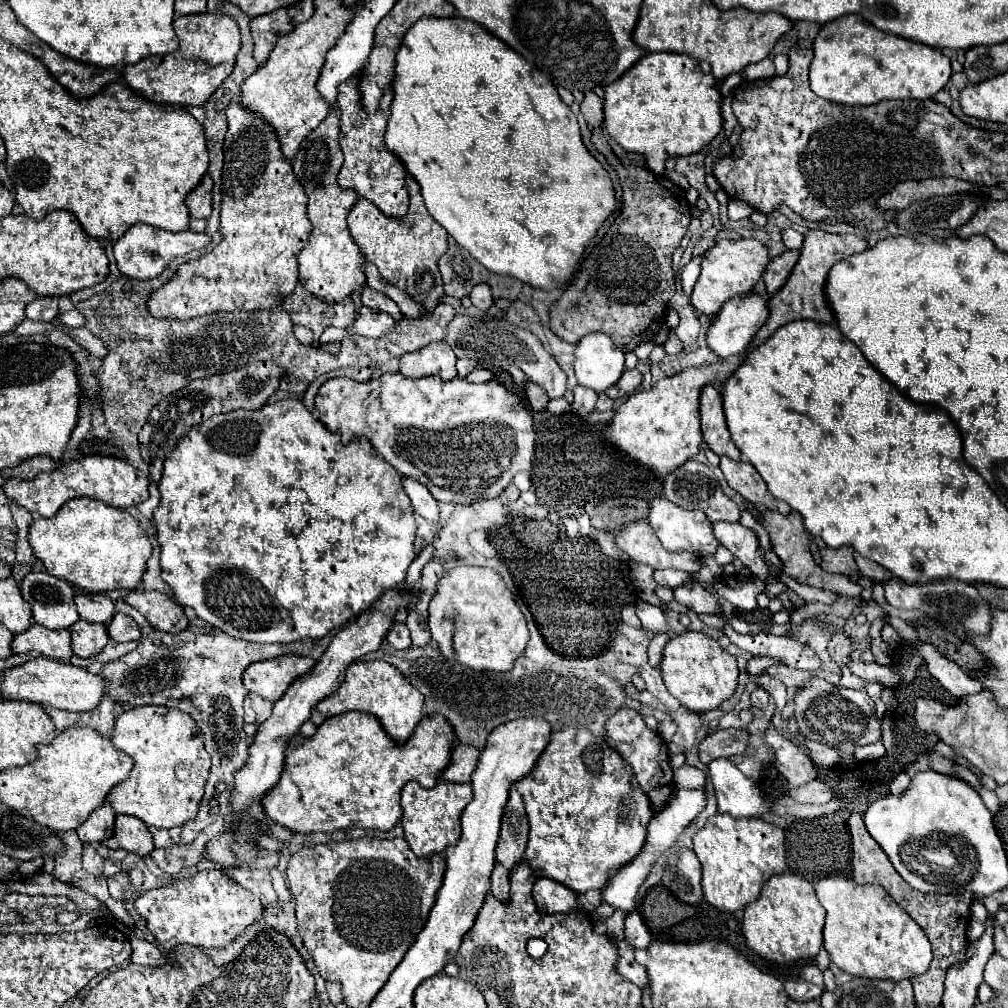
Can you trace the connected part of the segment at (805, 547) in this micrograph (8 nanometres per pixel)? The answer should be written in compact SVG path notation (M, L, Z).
M764 512L762 518L760 518L762 526L768 530L770 534L770 540L772 540L772 548L774 552L780 556L782 564L784 564L784 572L788 576L792 576L794 580L802 582L802 584L808 584L808 586L814 586L814 588L822 588L822 590L830 590L830 592L836 592L840 596L850 596L850 598L856 598L862 594L862 586L852 582L848 576L844 574L830 574L830 572L824 572L816 560L812 558L810 554L810 532L806 532L804 528L804 522L802 522L802 516L798 512L790 512L788 516L782 516L780 512Z

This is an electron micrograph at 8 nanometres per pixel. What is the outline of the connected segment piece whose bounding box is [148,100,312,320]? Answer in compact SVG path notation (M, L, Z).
M238 100L226 108L228 132L224 138L224 170L222 170L222 242L198 260L190 260L178 268L178 274L150 296L150 312L158 318L190 320L210 312L252 312L270 308L280 302L298 284L298 254L308 244L312 224L306 216L306 194L294 176L290 160L282 156L278 136L266 120L258 120L254 112L246 112Z

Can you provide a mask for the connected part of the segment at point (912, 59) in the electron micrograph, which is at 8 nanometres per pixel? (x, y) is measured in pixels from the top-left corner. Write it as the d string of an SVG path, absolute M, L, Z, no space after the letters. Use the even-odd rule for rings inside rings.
M858 14L824 24L813 42L810 86L820 98L848 106L872 106L882 100L934 98L952 74L950 60L936 48L874 28Z

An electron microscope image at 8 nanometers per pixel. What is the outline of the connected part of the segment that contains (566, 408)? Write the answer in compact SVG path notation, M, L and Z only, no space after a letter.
M553 399L548 402L546 409L550 413L560 416L570 412L571 405L567 401L564 401L564 399Z

